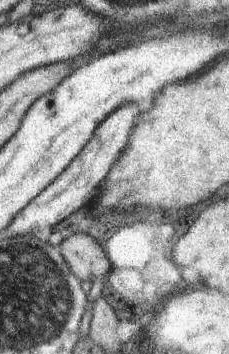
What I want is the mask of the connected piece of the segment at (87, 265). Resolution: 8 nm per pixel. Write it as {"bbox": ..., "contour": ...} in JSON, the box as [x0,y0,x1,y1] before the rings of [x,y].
{"bbox":[59,234,111,281],"contour":[[[74,234],[66,238],[59,252],[69,270],[80,281],[95,281],[108,275],[111,263],[100,244],[88,234]]]}

